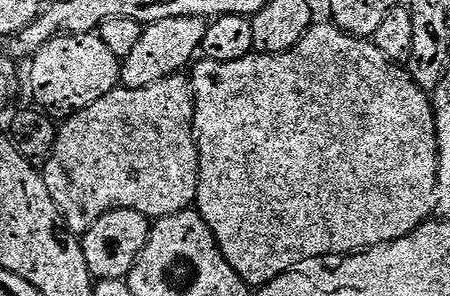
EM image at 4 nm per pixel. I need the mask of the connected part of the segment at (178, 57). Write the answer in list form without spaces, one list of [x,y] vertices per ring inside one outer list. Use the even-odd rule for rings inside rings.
[[[171,18],[147,23],[134,52],[122,60],[121,83],[127,88],[146,88],[171,74],[181,73],[183,66],[187,67],[201,53],[200,45],[207,31],[208,22],[202,18]]]

